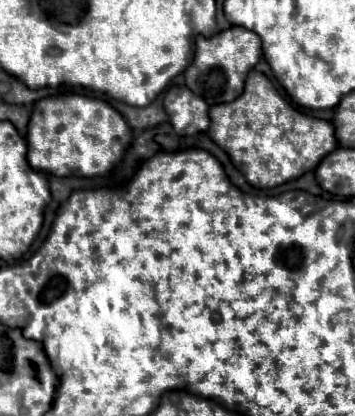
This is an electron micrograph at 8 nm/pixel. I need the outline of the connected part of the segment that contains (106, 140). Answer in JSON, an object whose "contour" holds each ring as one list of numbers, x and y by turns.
{"contour":[[62,93,54,97,44,97,34,105,26,141,28,141,28,161,36,171,56,177,96,177,110,173,112,167,122,159,126,147,132,143,132,133,124,117,106,101,78,93]]}

